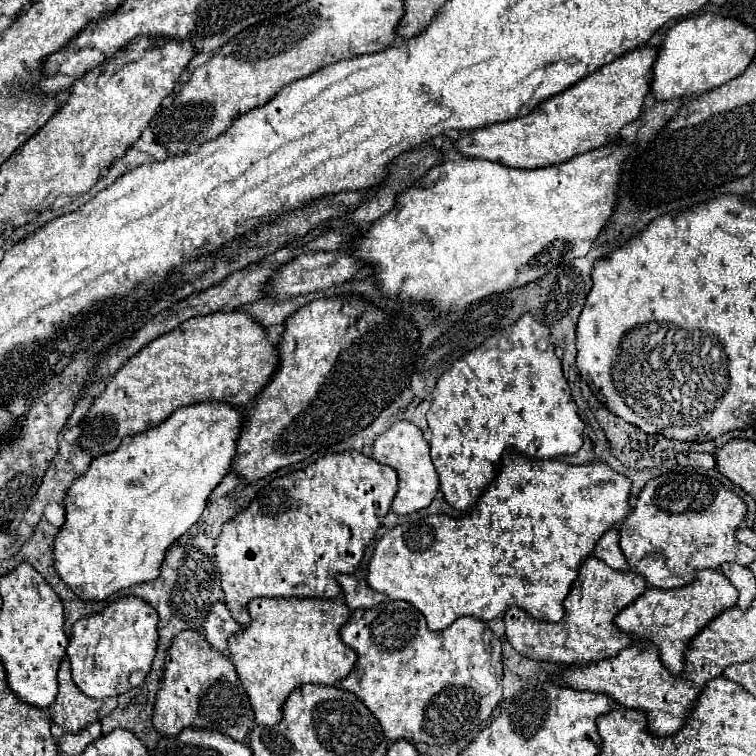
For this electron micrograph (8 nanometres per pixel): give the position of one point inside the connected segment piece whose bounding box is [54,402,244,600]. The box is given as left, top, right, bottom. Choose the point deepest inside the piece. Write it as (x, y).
(121, 515)

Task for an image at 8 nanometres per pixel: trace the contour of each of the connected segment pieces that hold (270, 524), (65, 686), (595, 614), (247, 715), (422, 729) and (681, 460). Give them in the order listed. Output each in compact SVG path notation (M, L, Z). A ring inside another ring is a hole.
M360 452L328 454L310 464L306 470L274 478L268 486L264 486L246 510L238 512L230 522L226 522L226 526L222 526L214 546L226 606L234 620L242 626L250 624L246 604L256 596L320 600L340 596L336 574L352 574L358 568L364 548L376 536L380 520L390 510L396 490L396 472Z
M68 658L60 662L58 684L60 684L60 690L56 700L50 704L50 716L64 732L78 732L86 728L90 722L100 720L102 716L108 716L116 708L116 698L92 700L78 690L78 686L72 682L72 676L70 676Z
M588 556L578 570L578 578L564 600L564 618L558 624L542 622L530 616L526 610L512 606L504 614L506 638L508 642L526 658L538 662L558 662L558 664L590 664L604 658L614 658L622 648L630 646L628 634L616 628L616 614L634 602L646 590L646 580L628 570L618 572L602 564L598 558Z
M196 630L180 632L166 652L164 678L156 694L152 724L164 736L174 736L186 726L194 726L224 732L238 742L246 742L246 736L254 726L254 712L232 662L214 650L214 646Z
M388 602L388 606L382 604L382 606L376 608L376 610L368 610L368 612L366 612L366 610L356 610L356 612L348 618L348 622L340 628L340 638L342 638L342 642L344 642L346 646L350 646L350 648L356 652L358 660L356 660L356 664L354 664L354 670L352 670L344 680L340 680L338 686L340 686L342 690L348 690L348 692L356 694L356 696L364 702L364 706L372 710L372 714L378 718L382 730L384 730L384 736L386 736L388 740L392 740L392 742L394 742L394 740L400 740L400 738L414 740L414 742L424 742L424 744L430 744L430 746L456 742L456 740L464 738L468 732L476 732L482 724L486 724L488 718L492 716L494 708L496 708L496 706L500 704L500 700L502 700L502 686L500 686L500 678L502 678L502 648L500 648L500 640L490 632L490 628L488 628L482 620L476 620L476 618L472 618L472 616L462 616L462 618L458 618L450 628L446 628L446 630L442 630L442 632L430 632L428 626L426 626L424 616L422 616L418 610L414 610L410 604L406 604L406 602Z
M685 452L676 455L678 464L695 468L712 469L716 466L714 456L708 453Z

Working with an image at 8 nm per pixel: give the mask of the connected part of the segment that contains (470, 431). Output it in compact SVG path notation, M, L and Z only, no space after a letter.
M524 314L514 326L490 336L478 348L454 362L452 368L438 378L432 398L434 402L428 410L428 424L432 430L430 454L440 476L440 490L444 492L446 502L456 510L466 510L480 498L484 488L500 470L502 458L508 454L556 458L574 454L582 448L584 422L578 416L568 380L564 378L560 360L554 354L550 330L548 326L538 324L532 314Z

